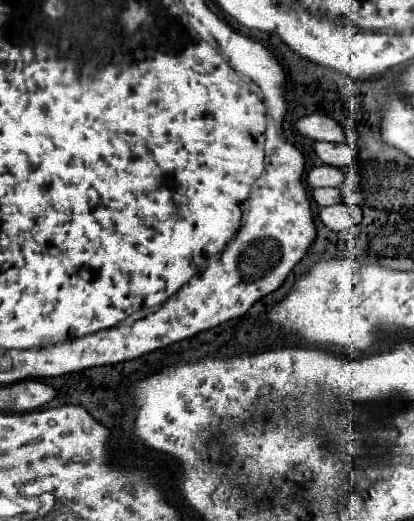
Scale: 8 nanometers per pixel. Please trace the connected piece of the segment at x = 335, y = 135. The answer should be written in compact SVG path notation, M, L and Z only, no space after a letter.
M313 113L313 115L307 115L307 117L301 117L297 121L297 131L313 141L331 141L331 143L347 143L347 135L343 131L343 127L327 117L327 115L319 115L319 113Z

